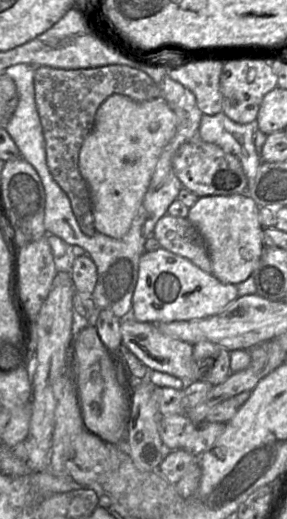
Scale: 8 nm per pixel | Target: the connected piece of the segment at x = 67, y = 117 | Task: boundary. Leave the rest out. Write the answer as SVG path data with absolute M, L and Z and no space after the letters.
M125 65L83 69L40 66L35 69L34 90L45 139L47 166L55 182L67 194L81 231L92 236L96 232L92 203L88 186L79 171L79 153L84 139L93 127L96 112L113 94L144 102L161 97L161 91L145 72Z

